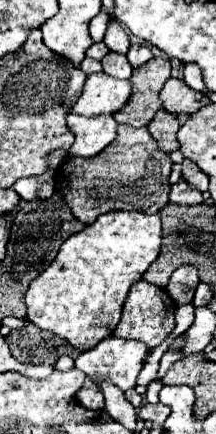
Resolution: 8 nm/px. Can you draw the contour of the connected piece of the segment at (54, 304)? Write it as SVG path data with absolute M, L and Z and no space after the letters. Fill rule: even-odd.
M113 211L97 217L95 223L87 225L81 233L69 237L55 261L31 283L25 295L27 303L27 321L39 329L47 329L63 337L71 347L83 351L93 349L99 341L113 335L123 311L123 301L129 287L143 277L147 267L157 259L161 247L161 221L159 215L147 215L141 211Z

